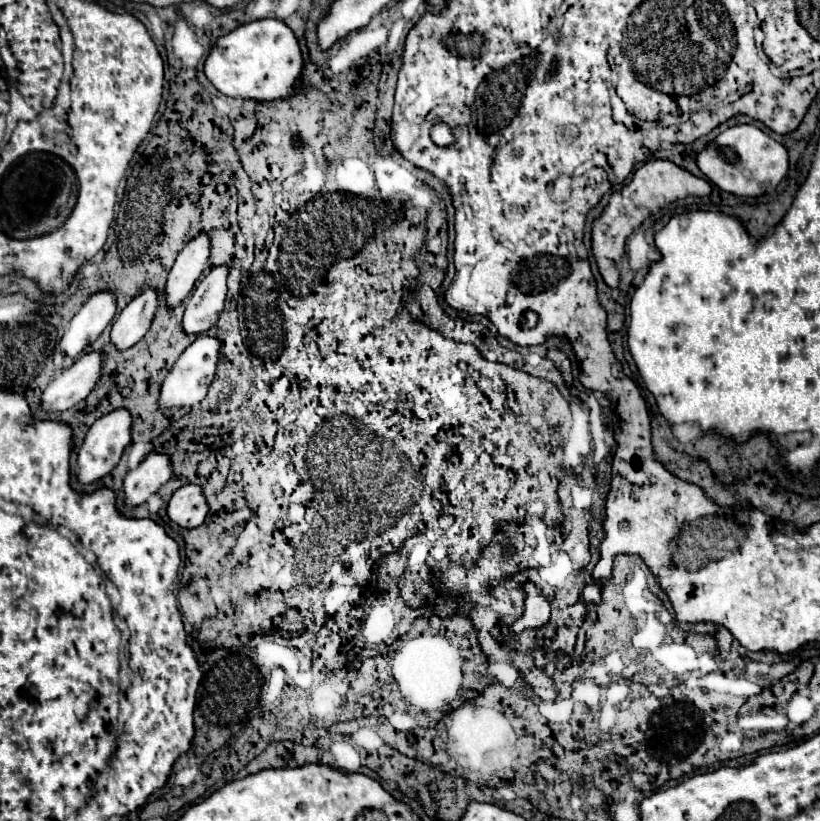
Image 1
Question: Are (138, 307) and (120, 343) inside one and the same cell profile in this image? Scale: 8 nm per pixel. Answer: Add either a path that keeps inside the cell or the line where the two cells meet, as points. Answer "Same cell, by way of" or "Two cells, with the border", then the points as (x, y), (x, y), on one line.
Same cell, by way of (129, 325)

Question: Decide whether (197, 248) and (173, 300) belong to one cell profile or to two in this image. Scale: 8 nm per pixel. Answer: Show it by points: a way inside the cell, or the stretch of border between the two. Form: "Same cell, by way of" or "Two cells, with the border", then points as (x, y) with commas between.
Same cell, by way of (185, 274)

